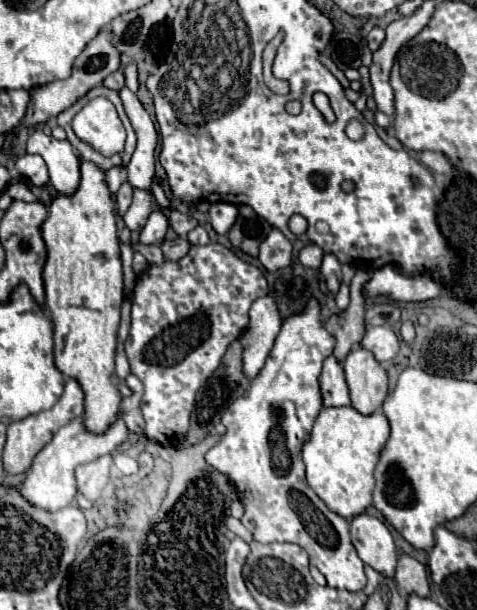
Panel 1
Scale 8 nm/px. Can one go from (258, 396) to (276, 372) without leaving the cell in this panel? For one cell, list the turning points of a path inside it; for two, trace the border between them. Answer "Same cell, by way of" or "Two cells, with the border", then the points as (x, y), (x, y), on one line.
Same cell, by way of (266, 383)

